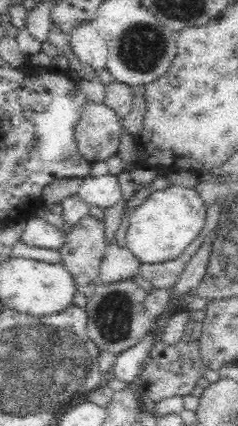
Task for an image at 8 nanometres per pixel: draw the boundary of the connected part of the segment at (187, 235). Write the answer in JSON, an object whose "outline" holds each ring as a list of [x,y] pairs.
{"outline":[[[170,184],[150,193],[144,204],[131,211],[125,235],[127,247],[140,262],[154,264],[172,260],[200,234],[206,217],[207,206],[195,189]]]}

